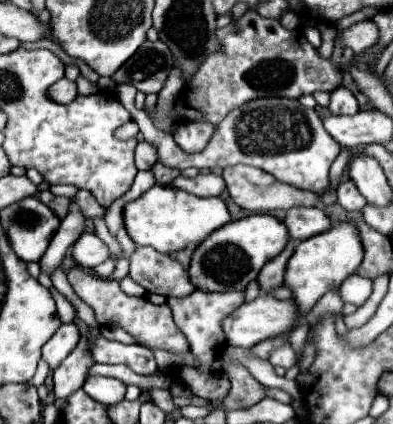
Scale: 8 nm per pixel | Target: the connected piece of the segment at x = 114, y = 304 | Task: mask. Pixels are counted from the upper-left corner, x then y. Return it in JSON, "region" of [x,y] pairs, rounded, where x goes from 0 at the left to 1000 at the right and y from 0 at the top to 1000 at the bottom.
{"region":[[[201,627],[181,632],[170,642],[170,656],[176,656],[176,670],[191,679],[196,698],[242,731],[242,750],[257,769],[272,769],[272,774],[303,769],[303,774],[323,778],[354,811],[369,811],[379,821],[415,821],[430,830],[476,830],[481,825],[481,811],[476,811],[466,783],[455,783],[455,774],[445,769],[435,726],[425,717],[389,717],[374,703],[328,698],[303,679],[298,660],[257,660],[252,651],[232,651],[232,642],[206,637]]]}

